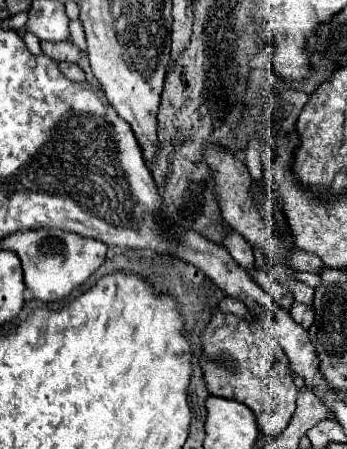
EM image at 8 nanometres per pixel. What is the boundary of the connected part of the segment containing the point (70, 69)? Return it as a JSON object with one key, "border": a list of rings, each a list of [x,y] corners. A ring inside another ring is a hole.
{"border":[[[59,63],[59,69],[61,69],[61,73],[65,73],[65,77],[71,79],[71,81],[77,81],[77,83],[83,83],[83,81],[85,81],[83,69],[81,69],[79,65],[75,65],[75,63]]]}

